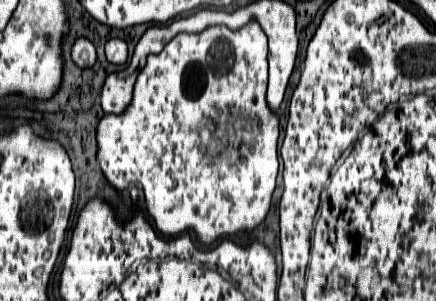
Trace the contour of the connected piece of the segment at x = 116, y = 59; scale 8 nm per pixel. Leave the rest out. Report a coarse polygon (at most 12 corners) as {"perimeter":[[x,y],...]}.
{"perimeter":[[122,39],[106,43],[106,59],[122,65],[128,57],[128,47]]}

